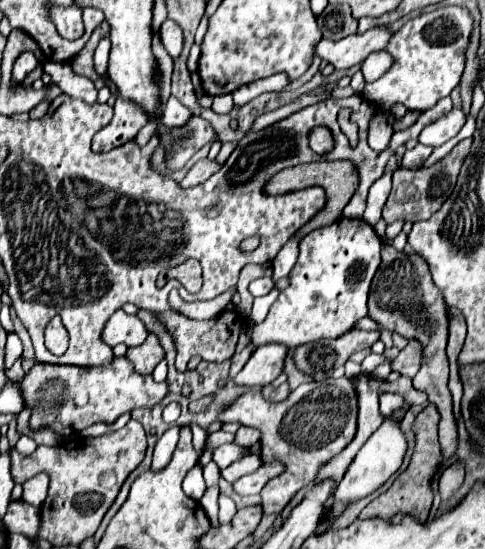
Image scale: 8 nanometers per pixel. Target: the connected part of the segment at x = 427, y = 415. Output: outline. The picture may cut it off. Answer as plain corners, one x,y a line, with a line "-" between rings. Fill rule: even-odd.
429,404
415,420
415,432
417,432
417,444
411,458
409,468
393,482
393,486
383,492
379,498
375,498
369,506
365,506
359,514
359,518
391,518
397,512
407,512
415,516
420,522
425,522
433,503
433,470
441,464
441,446
437,440
437,424
439,424
439,412
433,404

